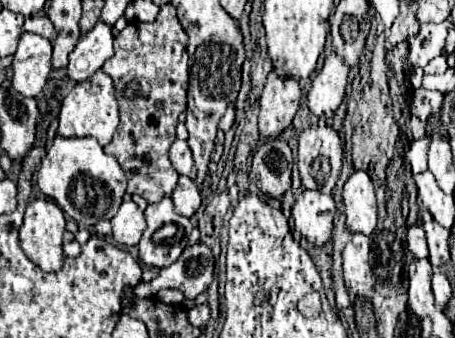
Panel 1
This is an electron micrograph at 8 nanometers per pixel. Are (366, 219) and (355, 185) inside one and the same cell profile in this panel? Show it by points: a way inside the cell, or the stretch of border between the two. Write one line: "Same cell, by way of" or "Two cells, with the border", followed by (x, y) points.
Same cell, by way of (360, 203)

